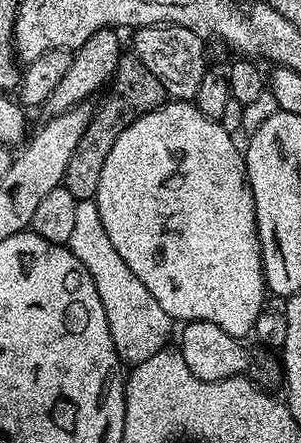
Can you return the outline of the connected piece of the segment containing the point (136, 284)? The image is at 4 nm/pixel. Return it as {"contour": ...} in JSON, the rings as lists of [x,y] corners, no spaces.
{"contour":[[[79,199],[75,205],[75,225],[71,229],[68,244],[69,252],[79,261],[83,261],[83,269],[91,273],[91,281],[95,281],[95,289],[99,289],[99,301],[103,301],[103,313],[107,313],[107,325],[111,329],[111,341],[115,341],[118,357],[129,365],[147,361],[147,357],[155,357],[155,353],[166,350],[169,334],[175,331],[174,320],[163,313],[159,301],[151,297],[147,285],[131,273],[127,261],[115,253],[115,245],[111,237],[107,237],[107,229],[103,225],[103,217],[99,217],[99,209],[93,199]]]}

